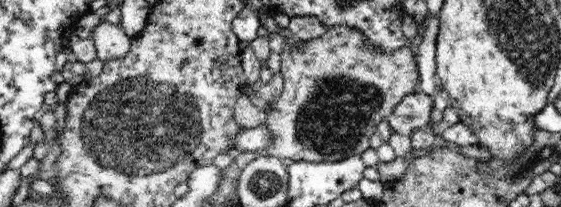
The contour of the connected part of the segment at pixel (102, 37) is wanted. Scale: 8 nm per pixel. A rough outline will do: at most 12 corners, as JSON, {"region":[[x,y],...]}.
{"region":[[101,22],[90,37],[102,62],[123,59],[131,38],[120,24]]}

